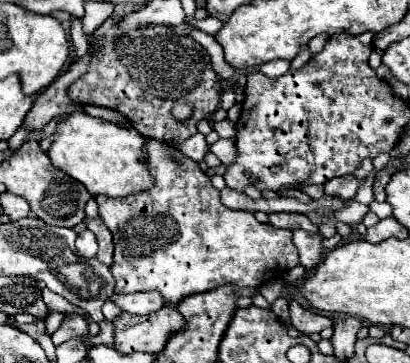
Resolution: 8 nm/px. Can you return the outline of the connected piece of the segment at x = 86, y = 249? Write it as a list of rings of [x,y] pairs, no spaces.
[[[91,230],[81,232],[81,234],[77,236],[75,246],[77,246],[79,256],[85,258],[85,260],[87,260],[87,258],[93,258],[93,256],[97,254],[97,240],[95,240],[95,234],[93,234]]]

